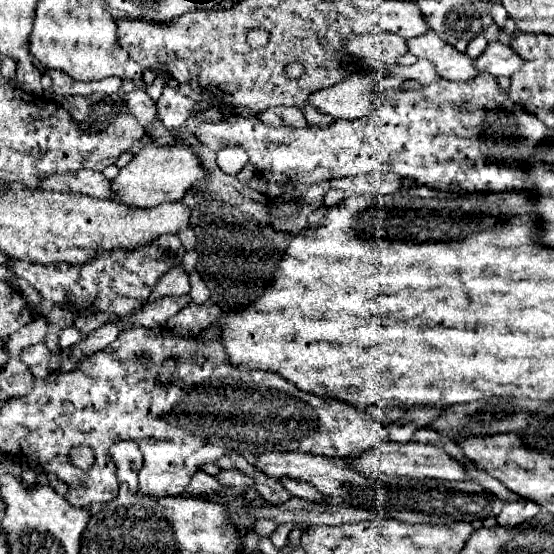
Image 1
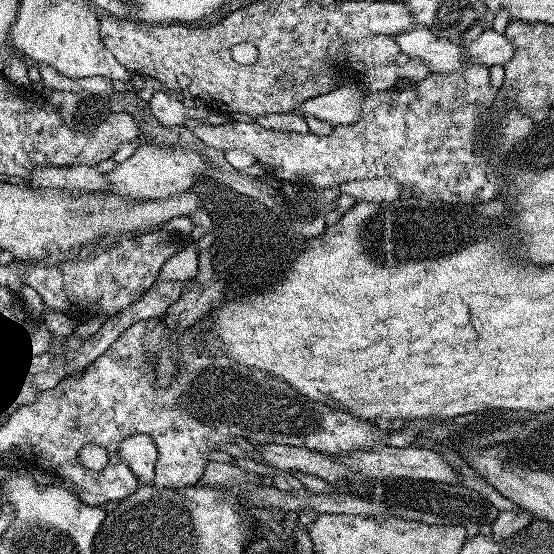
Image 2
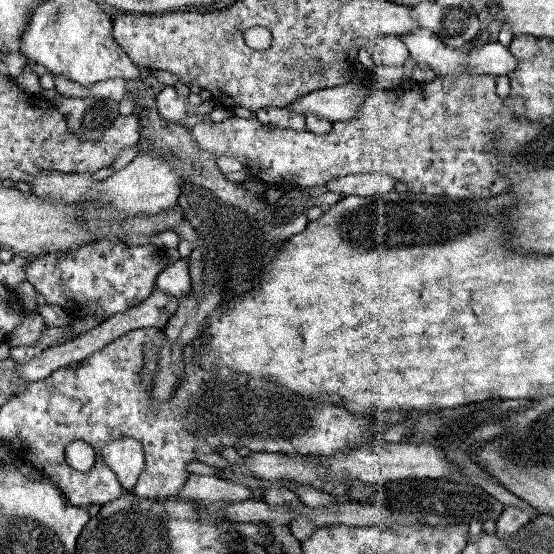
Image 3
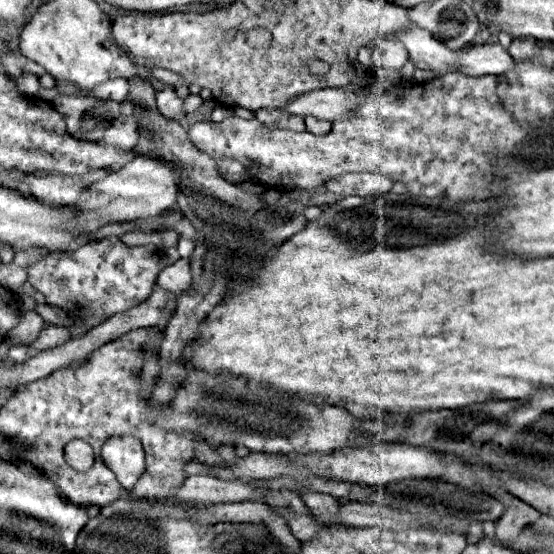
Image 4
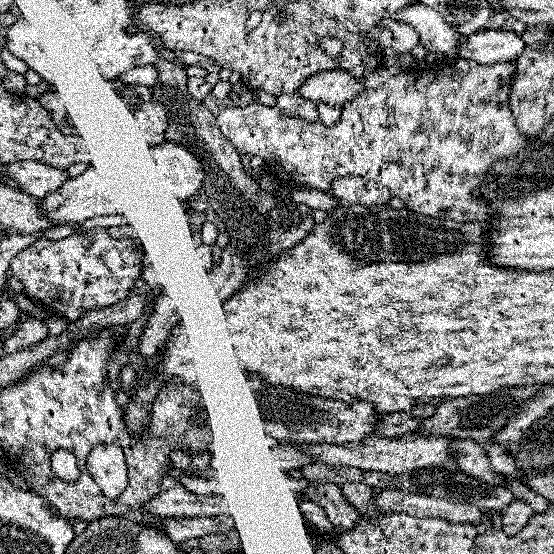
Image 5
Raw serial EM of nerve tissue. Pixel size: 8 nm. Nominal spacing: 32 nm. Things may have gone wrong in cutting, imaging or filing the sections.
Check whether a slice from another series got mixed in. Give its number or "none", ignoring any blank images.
none

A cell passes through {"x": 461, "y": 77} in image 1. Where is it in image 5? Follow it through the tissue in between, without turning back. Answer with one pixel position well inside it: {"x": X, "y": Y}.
{"x": 437, "y": 36}

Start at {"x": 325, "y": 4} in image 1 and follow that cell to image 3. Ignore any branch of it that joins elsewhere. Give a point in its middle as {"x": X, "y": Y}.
{"x": 317, "y": 37}

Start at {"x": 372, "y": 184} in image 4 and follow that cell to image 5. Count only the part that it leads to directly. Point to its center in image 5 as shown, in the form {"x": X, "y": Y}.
{"x": 353, "y": 190}

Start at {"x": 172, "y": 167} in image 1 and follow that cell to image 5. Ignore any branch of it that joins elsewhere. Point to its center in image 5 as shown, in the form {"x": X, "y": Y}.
{"x": 174, "y": 172}

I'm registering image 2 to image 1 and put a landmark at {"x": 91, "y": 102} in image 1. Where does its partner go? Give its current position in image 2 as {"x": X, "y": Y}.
{"x": 81, "y": 97}

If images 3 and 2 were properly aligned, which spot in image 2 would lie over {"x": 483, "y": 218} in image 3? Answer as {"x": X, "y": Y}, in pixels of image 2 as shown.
{"x": 474, "y": 229}

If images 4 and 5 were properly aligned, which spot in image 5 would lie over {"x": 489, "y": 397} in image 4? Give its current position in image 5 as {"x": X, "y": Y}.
{"x": 520, "y": 381}

